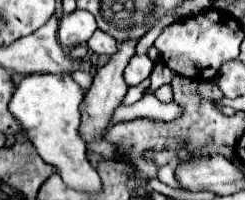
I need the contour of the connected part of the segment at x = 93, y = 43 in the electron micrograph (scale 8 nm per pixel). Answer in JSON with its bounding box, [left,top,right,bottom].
[88,30,118,56]

